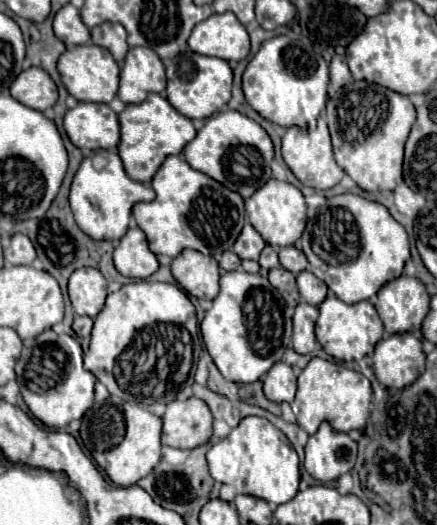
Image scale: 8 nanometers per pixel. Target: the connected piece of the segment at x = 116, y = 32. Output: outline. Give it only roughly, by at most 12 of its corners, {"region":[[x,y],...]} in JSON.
{"region":[[124,26],[92,28],[92,42],[108,48],[120,66],[130,50]]}

